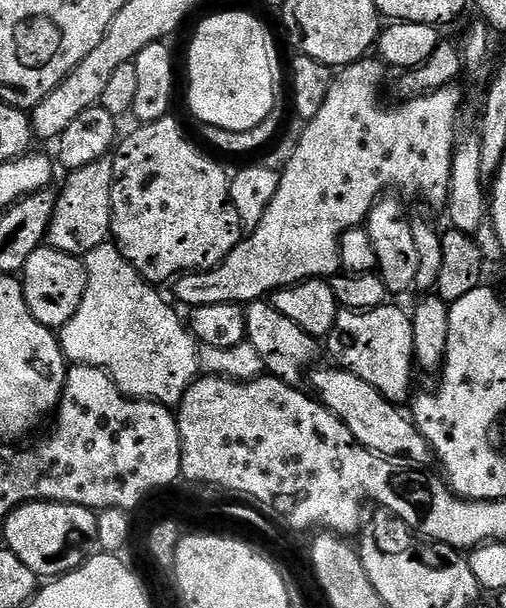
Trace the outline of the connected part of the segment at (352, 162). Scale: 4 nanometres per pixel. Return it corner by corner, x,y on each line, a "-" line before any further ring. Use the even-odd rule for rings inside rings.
374,56
341,67
335,73
334,83
328,88
328,100
324,100
314,119
306,123
304,136
300,136
292,160
288,160
280,172
280,188
276,188
276,196
272,196
264,220
243,237
219,266
213,266
211,270
192,270
173,279
174,294
186,308
229,302
249,304
265,299
285,286
307,282
309,278
329,279
340,270
342,234
359,229
370,217
374,203
387,192
407,190
410,194
419,194
430,206
445,207
450,195
454,144
460,134
458,113
462,110
462,94
459,87
445,86
431,94
399,101
399,106
385,106
382,103
382,77
386,73
387,67

